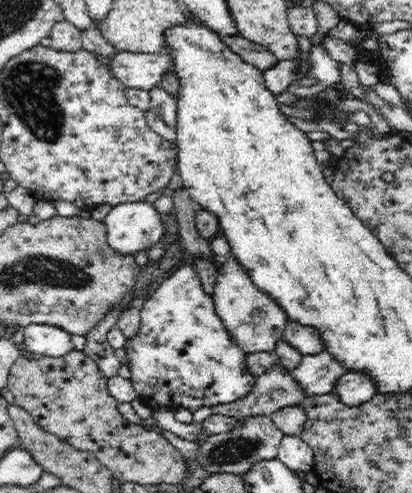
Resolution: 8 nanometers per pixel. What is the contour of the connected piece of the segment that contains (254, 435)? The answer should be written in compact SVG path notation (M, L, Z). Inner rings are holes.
M242 416L238 421L241 422L241 426L237 430L225 434L210 435L198 446L198 461L202 467L206 467L206 470L210 471L210 474L244 475L252 468L252 464L277 456L284 433L274 425L269 416Z

